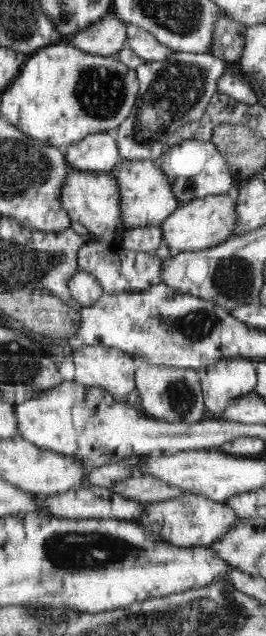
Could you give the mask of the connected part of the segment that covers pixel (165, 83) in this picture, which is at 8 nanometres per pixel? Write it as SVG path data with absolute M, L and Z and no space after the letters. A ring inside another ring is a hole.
M173 52L168 59L143 62L136 69L139 81L136 107L116 129L116 145L121 159L152 160L160 157L156 145L182 131L190 122L204 115L208 103L218 92L219 80L224 74L242 72L239 62L224 62L211 53ZM156 151L158 155L154 155Z

